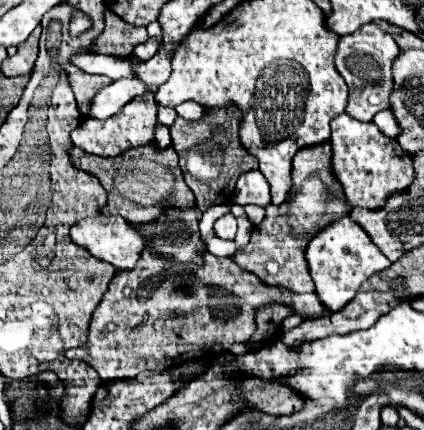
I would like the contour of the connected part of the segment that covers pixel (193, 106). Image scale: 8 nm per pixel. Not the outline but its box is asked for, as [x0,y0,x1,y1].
[178,101,206,121]

